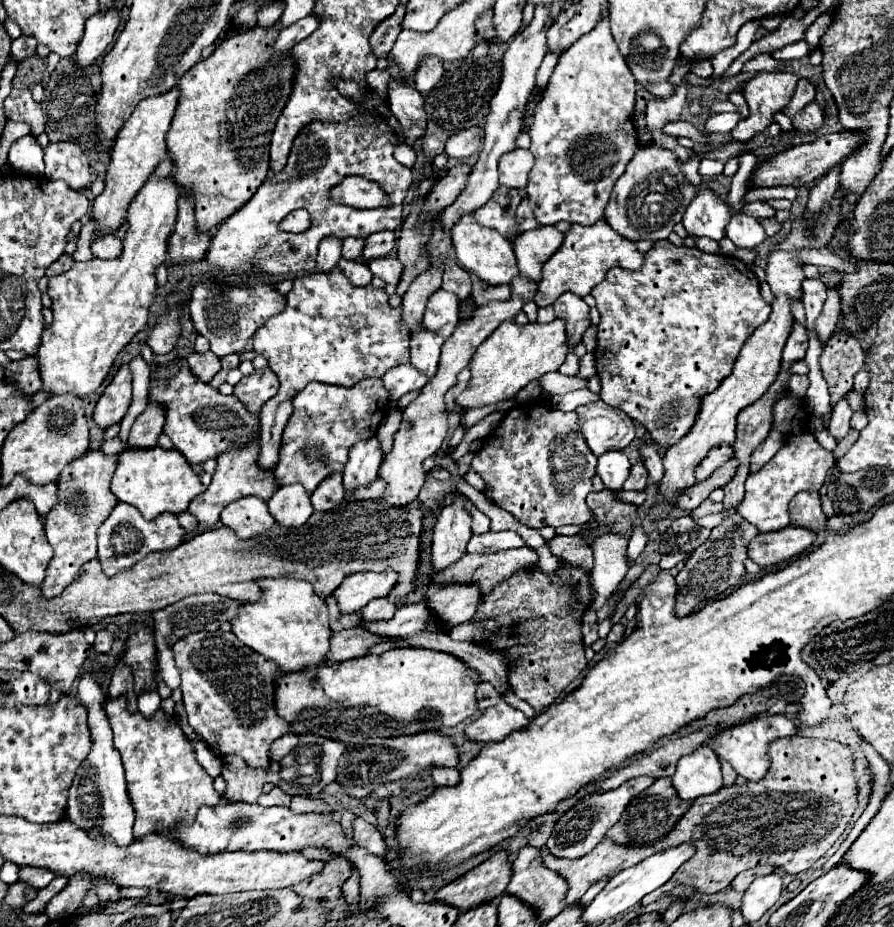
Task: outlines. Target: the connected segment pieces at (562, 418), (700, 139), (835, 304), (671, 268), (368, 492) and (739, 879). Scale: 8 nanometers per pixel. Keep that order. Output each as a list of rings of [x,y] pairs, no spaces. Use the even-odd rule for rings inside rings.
[[[539,402],[515,406],[511,412],[507,412],[503,424],[483,442],[483,448],[479,450],[479,454],[475,454],[471,466],[485,480],[487,498],[529,528],[557,528],[563,524],[587,524],[591,520],[585,498],[591,492],[591,478],[595,476],[597,456],[587,450],[583,436],[579,436],[575,412],[561,412]]]
[[[679,120],[675,123],[667,124],[662,130],[671,136],[674,137],[689,137],[694,142],[705,145],[707,139],[704,134],[701,133],[695,126],[691,123]]]
[[[827,288],[825,308],[815,322],[815,334],[821,340],[821,344],[825,344],[831,338],[831,334],[835,332],[837,322],[839,322],[839,308],[841,308],[841,304],[839,304],[839,296],[837,296],[837,288]]]
[[[659,240],[653,244],[651,254],[647,252],[643,256],[643,266],[635,272],[631,270],[623,270],[623,268],[611,268],[605,276],[605,280],[601,284],[597,284],[591,290],[591,296],[597,300],[597,310],[601,314],[601,322],[597,326],[597,348],[595,348],[595,360],[597,360],[597,374],[601,380],[601,400],[607,402],[613,408],[623,410],[629,418],[637,420],[651,436],[651,440],[661,448],[667,450],[671,446],[675,446],[695,424],[695,418],[699,414],[701,408],[701,400],[703,396],[711,394],[721,380],[725,380],[731,374],[731,368],[745,344],[745,340],[751,336],[751,332],[755,332],[755,328],[759,328],[771,314],[771,306],[763,300],[761,292],[759,292],[759,280],[753,274],[753,270],[743,264],[741,260],[733,258],[733,256],[725,256],[725,254],[705,254],[699,248],[685,248],[685,246],[673,246],[669,240]]]
[[[377,478],[375,482],[371,482],[367,486],[361,486],[361,488],[353,490],[353,492],[345,492],[345,500],[347,502],[349,500],[379,500],[379,496],[383,494],[383,488],[385,488],[383,480]]]
[[[759,866],[759,868],[753,868],[753,870],[745,870],[745,872],[741,872],[741,874],[735,876],[735,880],[731,882],[731,888],[737,890],[737,892],[745,892],[755,878],[759,878],[763,874],[771,874],[773,870],[775,868],[771,868],[771,866]]]

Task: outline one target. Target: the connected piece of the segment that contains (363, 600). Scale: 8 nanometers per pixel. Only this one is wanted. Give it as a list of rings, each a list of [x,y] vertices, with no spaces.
[[[385,570],[381,574],[359,572],[355,576],[347,576],[347,580],[343,580],[343,584],[331,596],[337,600],[341,612],[353,614],[365,608],[369,600],[387,596],[397,582],[399,574],[393,570]]]

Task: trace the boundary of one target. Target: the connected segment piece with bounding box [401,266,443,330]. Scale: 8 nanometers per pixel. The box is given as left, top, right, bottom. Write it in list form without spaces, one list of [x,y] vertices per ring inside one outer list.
[[[431,266],[427,272],[419,274],[407,294],[403,296],[403,328],[413,330],[421,320],[425,312],[425,304],[431,294],[435,294],[441,288],[441,276],[443,268],[441,266]]]

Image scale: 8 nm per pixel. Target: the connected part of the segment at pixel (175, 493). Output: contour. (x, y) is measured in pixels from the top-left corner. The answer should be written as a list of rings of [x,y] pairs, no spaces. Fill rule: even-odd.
[[[125,450],[119,454],[119,464],[111,480],[111,492],[119,498],[119,502],[127,502],[135,506],[145,520],[155,520],[163,512],[181,514],[187,512],[191,500],[205,492],[199,476],[191,470],[185,456],[179,450]]]

